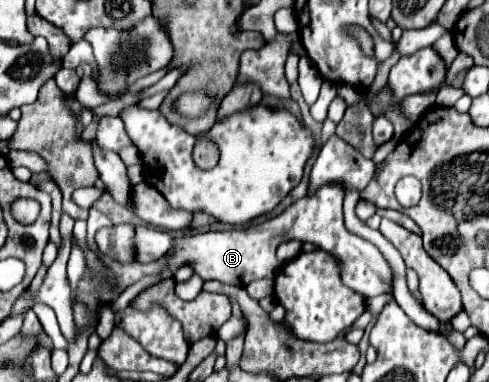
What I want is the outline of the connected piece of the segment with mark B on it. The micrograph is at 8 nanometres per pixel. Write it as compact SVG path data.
M325 183L325 187L319 187L315 193L305 195L297 199L293 205L289 205L281 215L251 225L247 229L233 229L233 231L207 231L191 237L173 239L173 247L167 257L167 265L159 271L159 281L173 279L175 271L183 265L189 265L193 273L197 273L203 281L217 279L221 283L245 287L251 281L273 277L279 269L275 251L277 245L289 239L299 239L303 243L315 243L317 247L329 251L331 255L337 255L337 261L341 263L341 281L361 293L363 297L375 297L385 293L393 293L393 269L383 257L383 253L369 243L367 239L355 237L349 233L343 225L343 193L345 187L341 183Z

